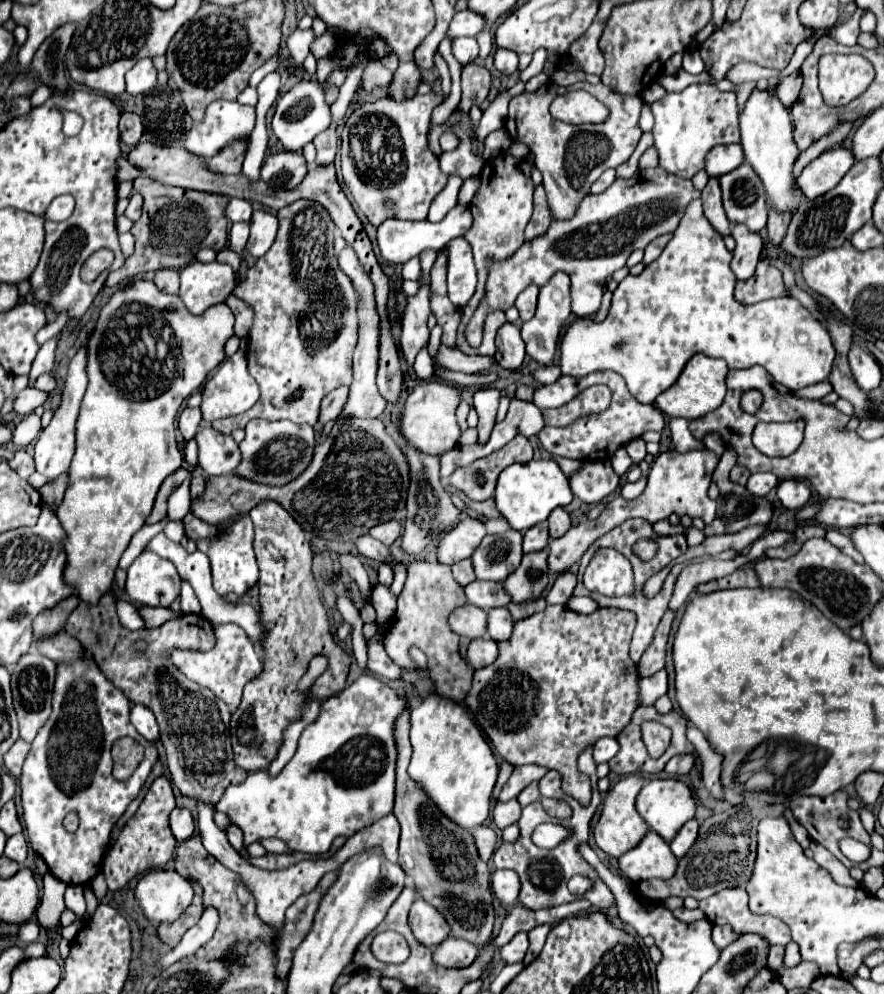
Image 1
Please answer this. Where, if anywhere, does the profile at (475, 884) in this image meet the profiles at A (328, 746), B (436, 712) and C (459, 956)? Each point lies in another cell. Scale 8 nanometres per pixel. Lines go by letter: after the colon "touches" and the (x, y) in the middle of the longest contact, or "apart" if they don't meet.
A: touches (395, 758)
B: touches (422, 786)
C: touches (466, 941)

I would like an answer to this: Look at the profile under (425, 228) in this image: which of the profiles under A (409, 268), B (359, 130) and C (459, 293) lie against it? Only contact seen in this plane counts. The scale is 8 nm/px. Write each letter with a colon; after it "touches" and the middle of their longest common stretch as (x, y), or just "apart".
A: touches (409, 259)
B: touches (405, 219)
C: touches (452, 240)

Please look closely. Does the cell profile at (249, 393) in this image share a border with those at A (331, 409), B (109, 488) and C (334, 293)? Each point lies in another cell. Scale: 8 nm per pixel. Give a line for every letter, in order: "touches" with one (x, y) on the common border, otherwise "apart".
A: apart
B: touches (211, 372)
C: touches (258, 389)

